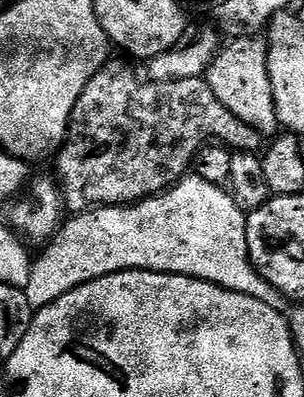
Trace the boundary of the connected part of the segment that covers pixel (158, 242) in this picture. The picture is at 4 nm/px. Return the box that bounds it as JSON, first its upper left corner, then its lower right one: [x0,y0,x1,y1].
[26,176,285,311]

